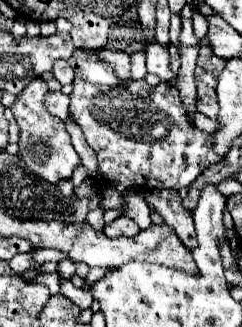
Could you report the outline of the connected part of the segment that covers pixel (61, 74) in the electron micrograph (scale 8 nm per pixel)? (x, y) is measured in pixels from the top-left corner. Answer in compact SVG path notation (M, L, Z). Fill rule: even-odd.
M57 61L53 65L53 77L61 83L61 85L67 85L67 83L73 83L73 69L67 61Z

